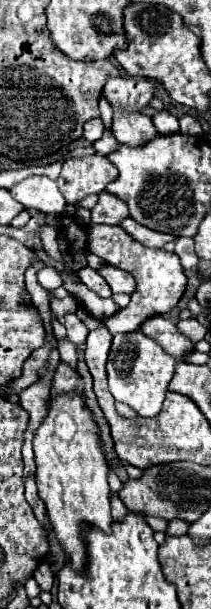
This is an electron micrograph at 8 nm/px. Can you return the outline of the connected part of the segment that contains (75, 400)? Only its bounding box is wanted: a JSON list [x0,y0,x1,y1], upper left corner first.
[34,392,110,568]

